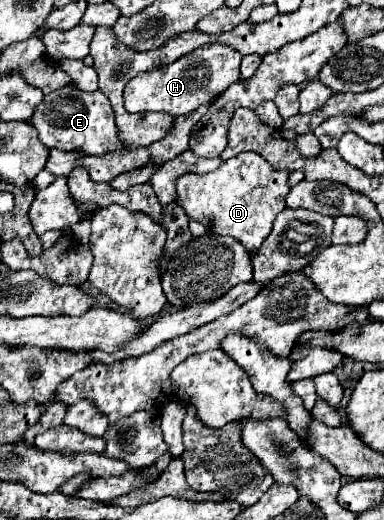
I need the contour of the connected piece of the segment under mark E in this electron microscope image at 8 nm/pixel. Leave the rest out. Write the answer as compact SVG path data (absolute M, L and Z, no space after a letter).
M75 86L59 88L43 98L43 102L37 106L31 124L39 132L39 140L47 148L59 148L65 152L83 152L91 156L105 156L111 152L129 150L121 138L119 130L115 126L113 110L109 100L103 92L81 92Z

